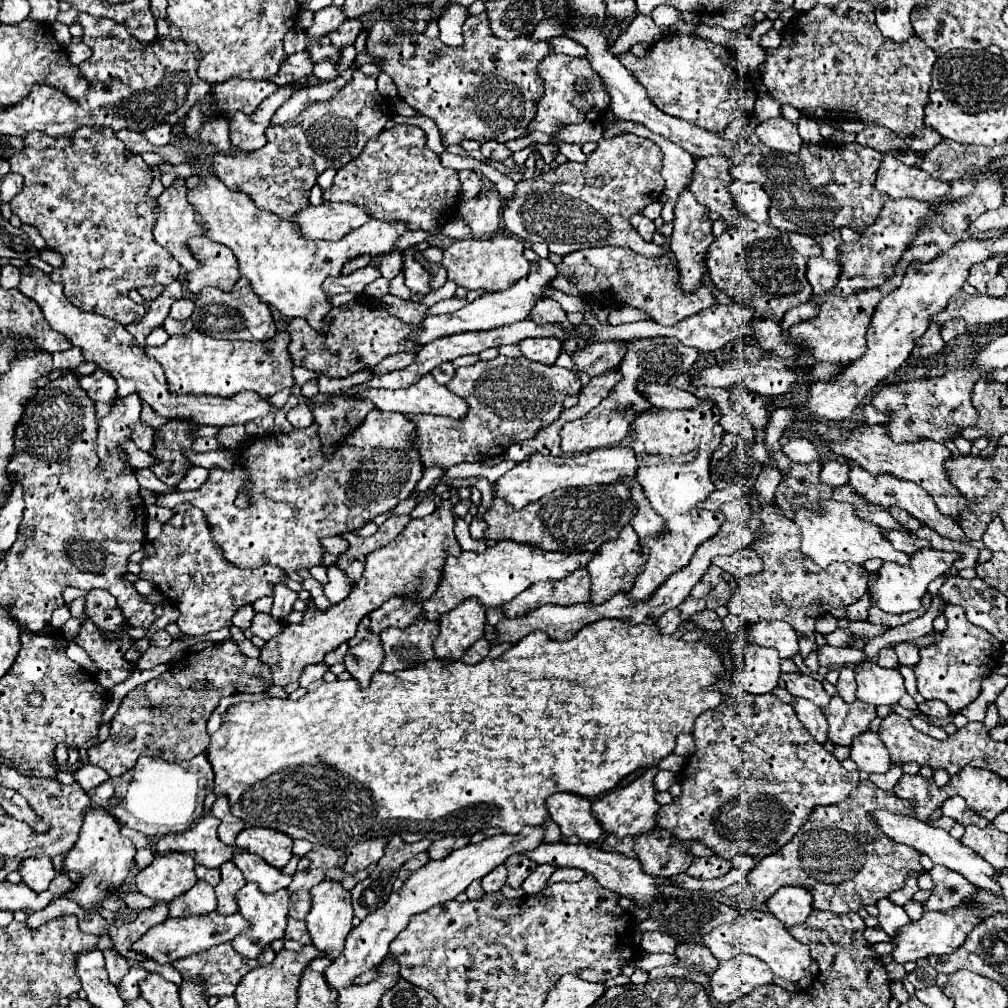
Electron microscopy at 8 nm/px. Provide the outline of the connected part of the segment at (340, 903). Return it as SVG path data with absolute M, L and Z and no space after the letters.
M323 880L321 884L313 886L313 890L309 892L311 894L311 910L305 918L307 922L307 928L309 928L309 934L311 934L311 940L313 944L325 954L329 956L331 960L337 958L337 954L343 950L343 940L345 936L349 934L349 930L353 928L351 926L351 920L353 920L353 908L351 908L351 894L337 882L327 882Z

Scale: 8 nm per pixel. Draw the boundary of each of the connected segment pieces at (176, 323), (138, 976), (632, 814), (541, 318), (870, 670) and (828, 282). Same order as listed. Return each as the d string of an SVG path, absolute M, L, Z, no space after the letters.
M167 318L165 320L165 330L173 336L173 334L185 334L193 330L193 322L191 320L175 320L175 318Z
M133 967L117 985L117 990L124 1001L134 1000L139 996L138 982L145 979L149 971Z
M657 766L653 768L647 768L639 778L635 778L631 784L627 786L621 786L621 788L613 788L609 790L607 794L599 796L593 800L593 814L599 818L601 826L607 830L607 832L613 832L617 834L619 838L627 836L627 834L645 834L649 830L655 828L655 818L657 818L657 810L661 808L659 802L655 800L655 786L653 786L653 778L655 774L659 772Z
M539 298L533 304L531 320L537 322L537 324L561 324L565 330L571 330L573 328L569 324L565 312L561 310L561 306L555 300L551 300L551 298Z
M861 662L855 666L857 698L873 706L895 706L905 694L903 676L899 670L881 668L875 662Z
M813 258L807 260L807 280L813 286L813 292L821 294L825 290L829 290L833 286L833 282L837 282L839 276L839 264L825 260L825 258Z

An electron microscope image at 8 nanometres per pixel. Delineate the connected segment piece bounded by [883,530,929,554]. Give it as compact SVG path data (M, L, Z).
M883 530L883 532L885 532L885 536L889 538L889 542L891 542L897 550L907 552L907 554L913 554L913 552L929 546L929 542L919 540L919 538L913 538L911 534L907 534L907 532L903 532L903 530Z

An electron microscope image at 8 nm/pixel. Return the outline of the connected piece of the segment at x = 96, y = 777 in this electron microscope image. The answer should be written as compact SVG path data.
M85 764L83 768L79 768L75 772L75 780L81 784L83 790L91 790L91 788L97 788L99 784L107 782L109 780L109 774L105 774L105 770L93 766L93 764Z

